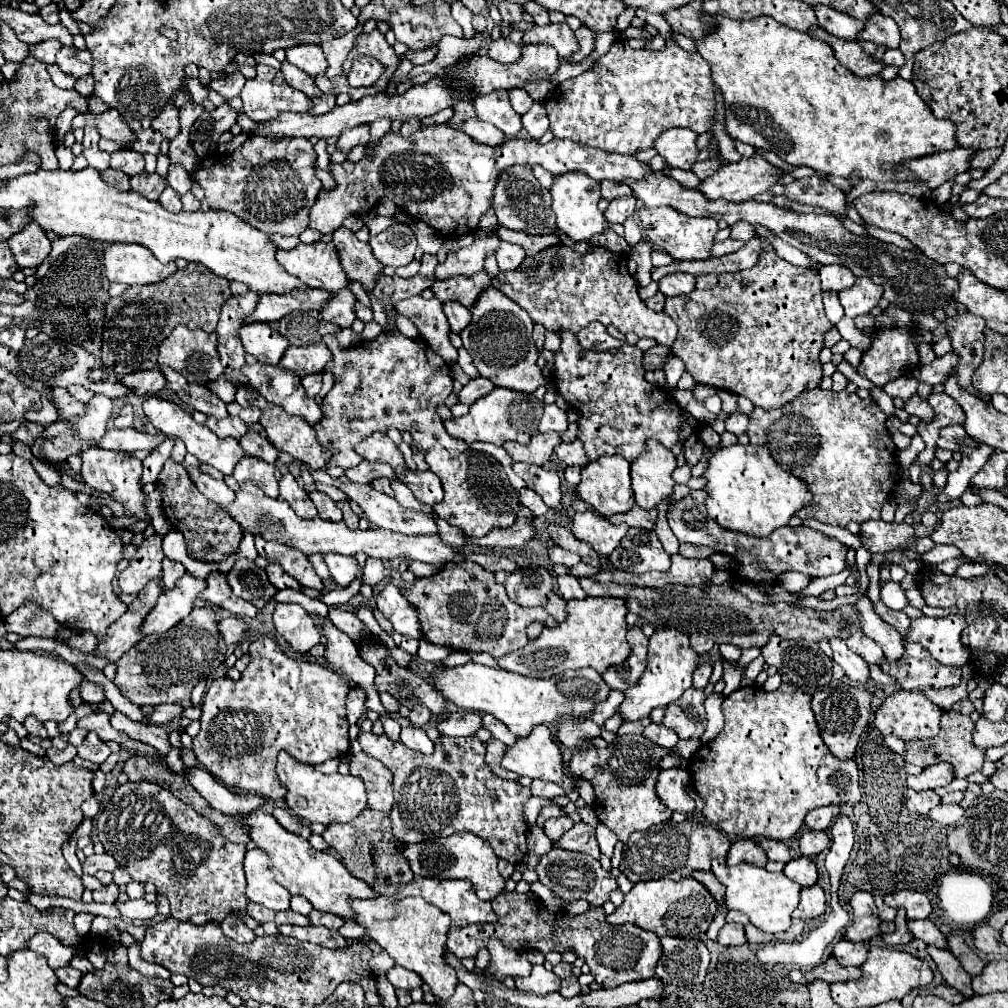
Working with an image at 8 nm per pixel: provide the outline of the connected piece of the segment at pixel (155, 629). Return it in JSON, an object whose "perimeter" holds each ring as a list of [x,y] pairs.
{"perimeter":[[[187,572],[181,580],[177,580],[175,588],[159,596],[157,604],[151,608],[145,622],[141,624],[141,634],[149,636],[169,632],[173,626],[177,626],[177,622],[189,616],[189,612],[193,610],[193,602],[197,600],[199,592],[205,590],[205,586],[205,580],[199,580]]]}

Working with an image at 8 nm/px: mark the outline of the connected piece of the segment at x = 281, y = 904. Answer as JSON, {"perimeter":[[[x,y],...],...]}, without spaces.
{"perimeter":[[[247,850],[245,854],[245,878],[247,898],[271,910],[289,910],[291,894],[285,890],[269,870],[269,858],[263,850]]]}

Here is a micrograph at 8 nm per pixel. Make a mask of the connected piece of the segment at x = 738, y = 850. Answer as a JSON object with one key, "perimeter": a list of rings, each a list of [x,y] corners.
{"perimeter":[[[735,840],[731,844],[731,850],[727,854],[727,864],[735,866],[735,864],[755,864],[755,866],[765,866],[767,864],[767,854],[763,852],[763,848],[755,842],[755,840]]]}

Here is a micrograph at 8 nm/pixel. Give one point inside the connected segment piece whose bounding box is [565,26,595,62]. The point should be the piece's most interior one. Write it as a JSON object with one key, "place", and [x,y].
{"place":[585,37]}

